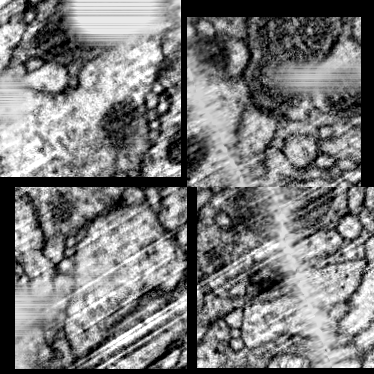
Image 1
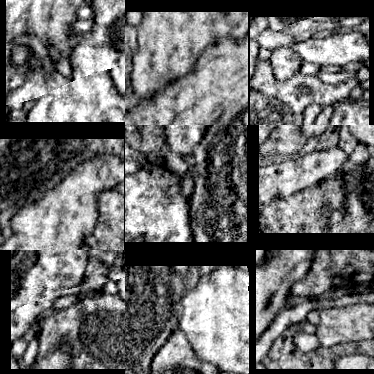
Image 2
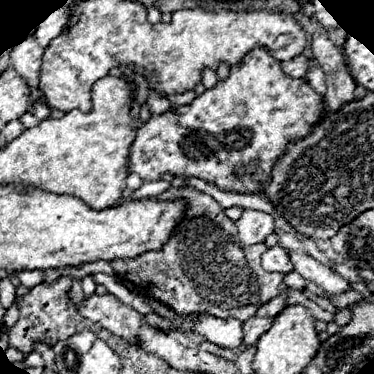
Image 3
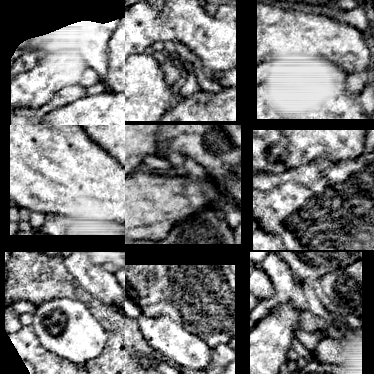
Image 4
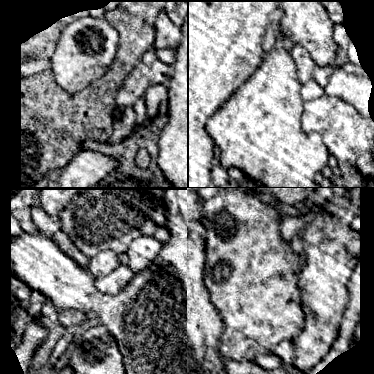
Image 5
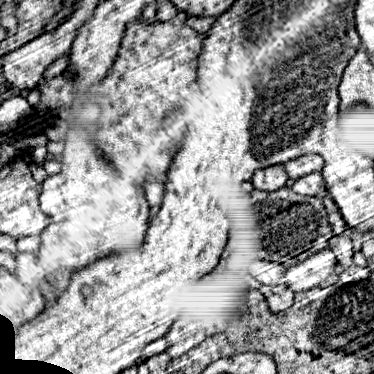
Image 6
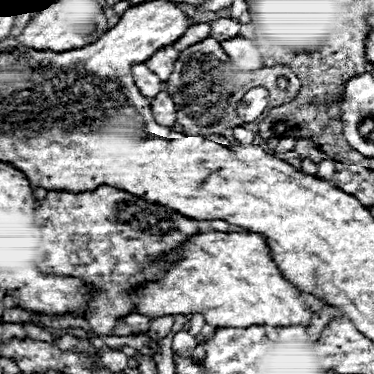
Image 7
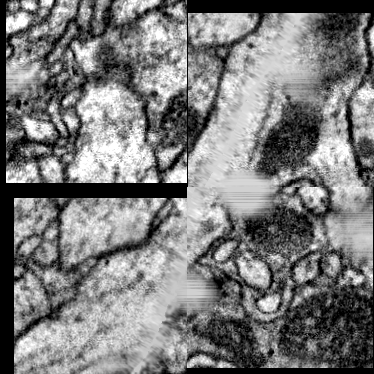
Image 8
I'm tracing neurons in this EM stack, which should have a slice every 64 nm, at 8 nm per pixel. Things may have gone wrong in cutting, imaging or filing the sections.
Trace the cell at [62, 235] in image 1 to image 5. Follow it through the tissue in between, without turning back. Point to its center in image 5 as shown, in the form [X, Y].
[331, 248]

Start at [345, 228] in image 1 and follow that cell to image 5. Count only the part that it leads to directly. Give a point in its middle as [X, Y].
[85, 168]

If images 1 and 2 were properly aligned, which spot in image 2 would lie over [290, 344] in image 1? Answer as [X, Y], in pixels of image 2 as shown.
[365, 345]

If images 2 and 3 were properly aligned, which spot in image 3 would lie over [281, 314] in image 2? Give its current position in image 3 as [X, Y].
[80, 263]

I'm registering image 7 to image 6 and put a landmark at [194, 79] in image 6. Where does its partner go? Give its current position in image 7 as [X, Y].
[88, 194]

